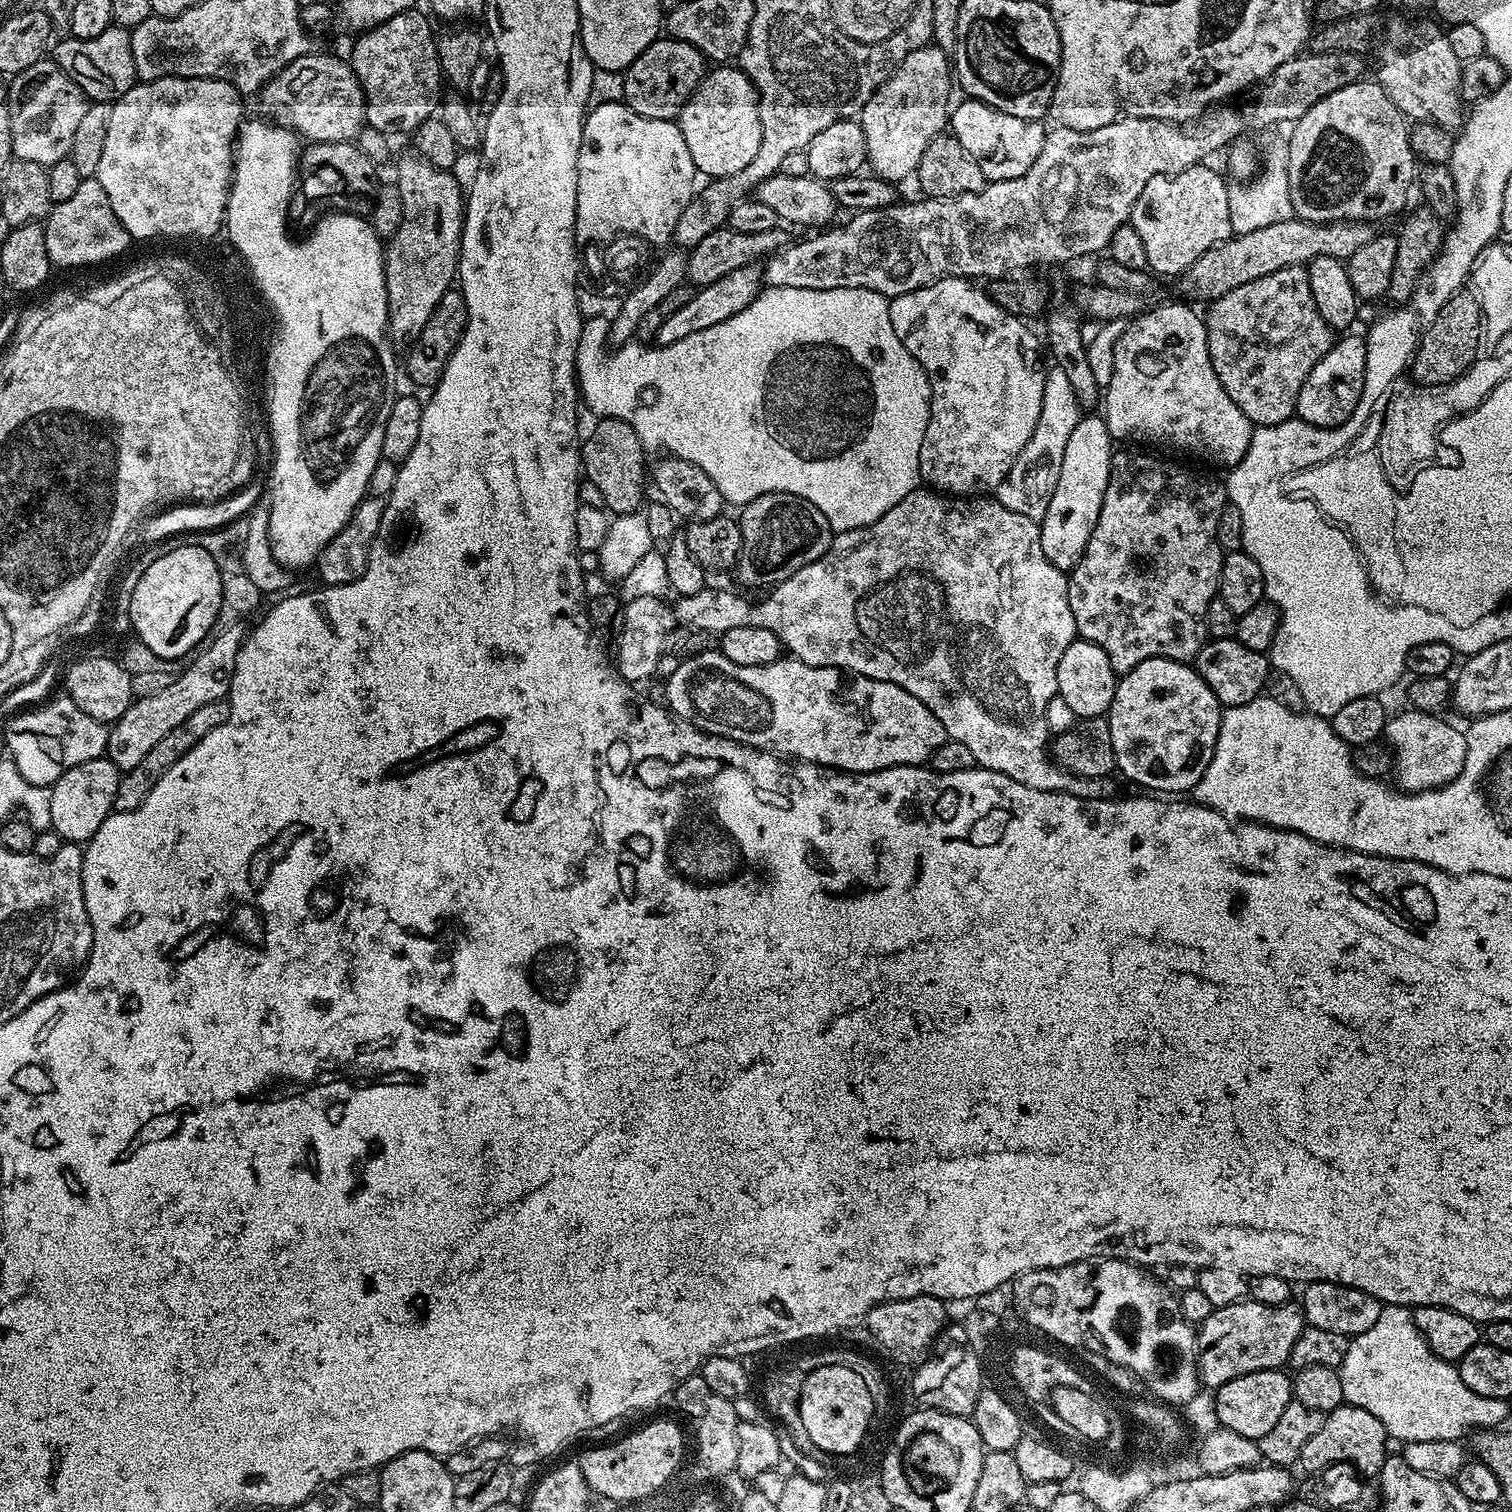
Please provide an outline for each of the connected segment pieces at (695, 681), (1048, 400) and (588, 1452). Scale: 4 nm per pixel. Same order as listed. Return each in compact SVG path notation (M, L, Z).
M718 650L700 652L684 660L669 676L668 708L711 736L725 736L800 762L819 764L842 772L877 772L883 768L920 766L946 741L938 718L914 694L890 682L856 676L848 689L840 688L841 673L835 668L811 668L795 658L781 658L766 666L734 666Z
M1058 366L1045 371L1044 389L1042 390L1042 414L1038 414L1038 426L1030 434L1030 442L1022 446L1022 454L1010 466L1006 478L997 486L994 499L1006 510L1022 514L1034 521L1041 521L1050 506L1050 498L1058 486L1058 474L1062 474L1062 454L1066 450L1066 441L1070 439L1070 430L1078 426L1082 409L1070 378Z
M652 1420L641 1426L637 1432L616 1440L613 1444L600 1444L597 1448L588 1448L578 1457L582 1478L589 1486L591 1493L597 1497L605 1496L621 1502L644 1500L661 1491L664 1485L673 1479L672 1475L680 1468L680 1459L684 1456L684 1436L672 1420Z

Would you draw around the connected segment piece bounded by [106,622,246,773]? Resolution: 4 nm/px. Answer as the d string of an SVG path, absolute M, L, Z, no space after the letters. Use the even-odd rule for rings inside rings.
M237 623L218 636L210 650L202 654L192 665L185 667L176 677L176 681L164 690L152 693L148 697L137 699L118 718L115 724L108 728L108 747L106 749L107 759L114 762L121 773L126 773L150 754L158 743L174 726L182 726L194 710L206 706L215 700L225 699L228 695L228 687L232 681L232 675L236 669L236 658L241 644L244 642L246 628L243 623Z

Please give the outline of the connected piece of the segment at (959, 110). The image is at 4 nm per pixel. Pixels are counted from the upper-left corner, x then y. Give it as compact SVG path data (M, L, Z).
M961 99L961 104L951 109L950 132L962 142L962 150L978 162L985 181L1009 180L1022 178L1030 166L1034 166L1038 154L1042 154L1045 125L1038 120L1014 118L1014 114L1006 114L997 108L983 104L981 100Z

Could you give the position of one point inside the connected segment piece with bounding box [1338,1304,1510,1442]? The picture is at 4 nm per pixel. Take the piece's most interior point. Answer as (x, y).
(1391, 1371)

